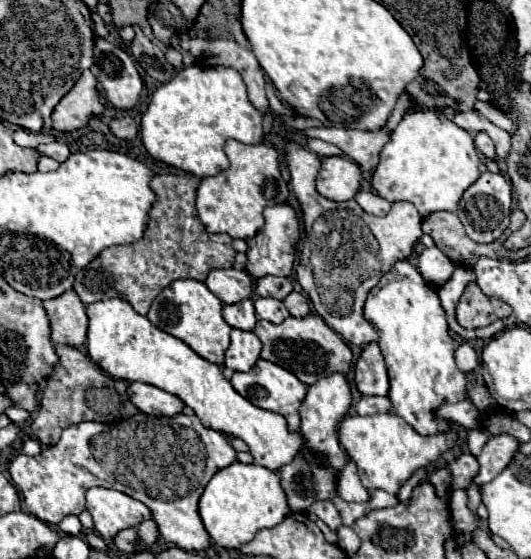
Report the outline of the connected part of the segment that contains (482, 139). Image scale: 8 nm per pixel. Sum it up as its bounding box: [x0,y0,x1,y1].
[475,132,495,158]

